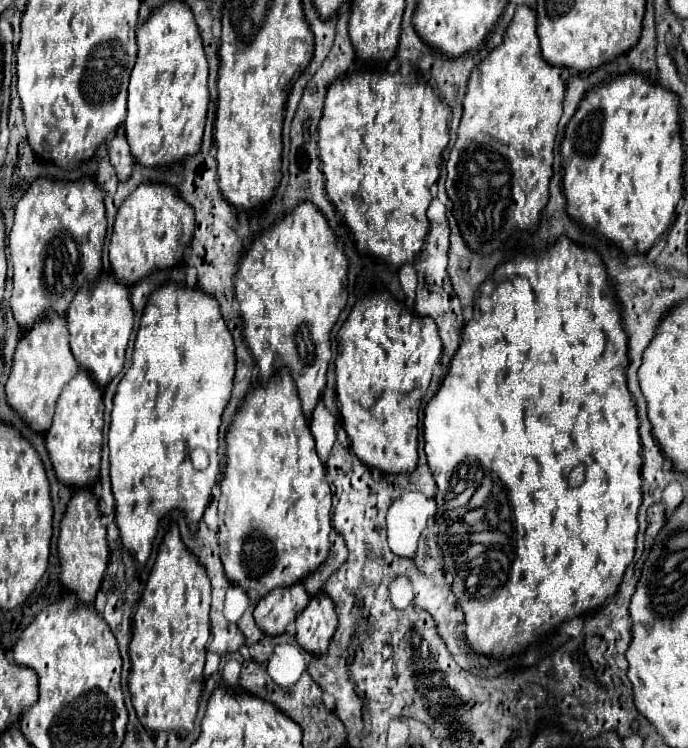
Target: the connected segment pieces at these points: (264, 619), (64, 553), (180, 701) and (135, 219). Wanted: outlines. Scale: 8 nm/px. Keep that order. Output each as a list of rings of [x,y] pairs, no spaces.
[[[302,583],[272,589],[268,595],[260,597],[254,609],[254,619],[268,635],[280,635],[286,631],[288,623],[292,623],[296,615],[304,611],[308,599],[310,595]]]
[[[78,487],[72,493],[64,519],[60,523],[58,553],[60,553],[60,567],[62,567],[62,575],[60,575],[62,585],[68,591],[76,593],[82,603],[94,601],[106,573],[110,549],[106,543],[106,527],[102,523],[102,513],[98,511],[98,497],[88,487]]]
[[[170,525],[160,549],[158,559],[150,571],[150,577],[146,581],[146,589],[140,597],[136,615],[134,615],[134,629],[132,629],[132,641],[128,647],[132,671],[130,671],[130,691],[132,691],[132,703],[136,709],[136,715],[140,723],[152,731],[192,731],[194,719],[198,713],[198,699],[202,691],[204,681],[204,655],[206,655],[206,643],[210,637],[210,593],[212,585],[206,573],[206,567],[200,563],[200,559],[184,545],[180,537],[178,525]]]
[[[142,183],[118,209],[110,237],[112,273],[124,283],[136,283],[154,269],[172,267],[182,261],[182,251],[194,231],[194,211],[166,183]]]

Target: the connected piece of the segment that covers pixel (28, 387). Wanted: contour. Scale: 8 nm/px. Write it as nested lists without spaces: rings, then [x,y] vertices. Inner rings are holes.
[[[48,313],[24,333],[16,347],[12,373],[6,383],[8,403],[32,429],[36,429],[38,433],[46,433],[52,423],[58,395],[62,387],[78,373],[78,369],[80,365],[76,363],[76,357],[72,355],[68,343],[68,323],[64,315]]]

